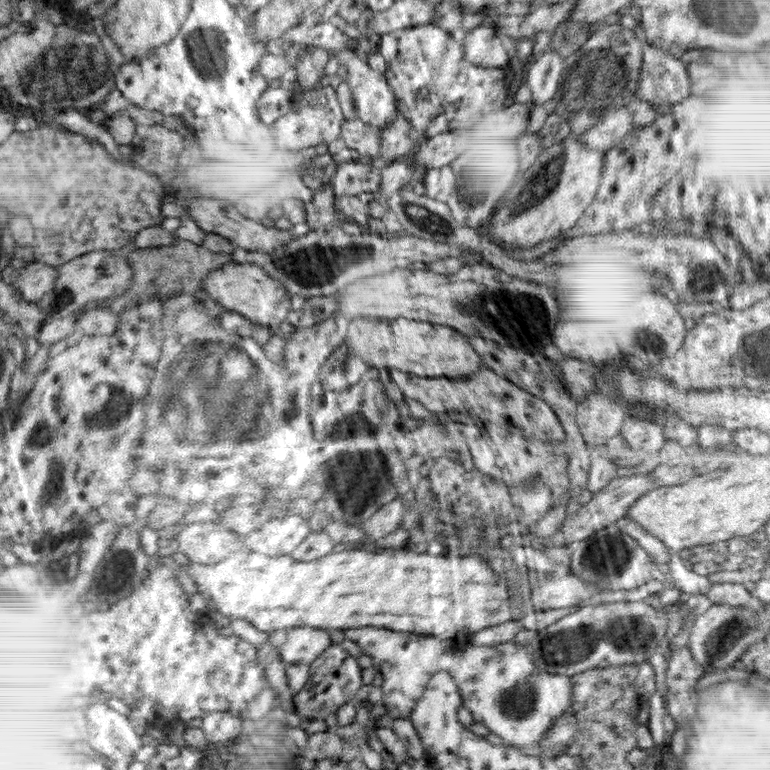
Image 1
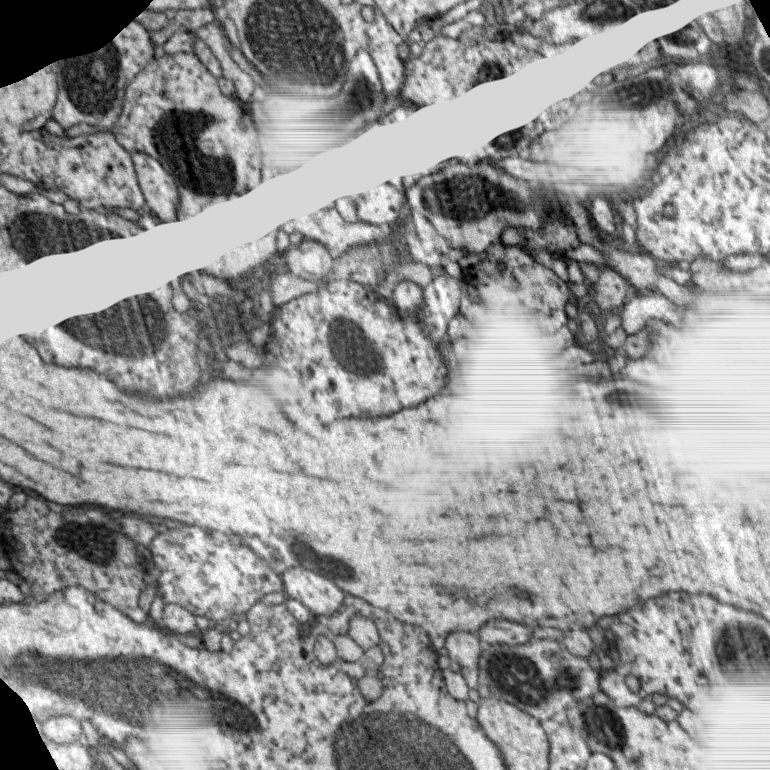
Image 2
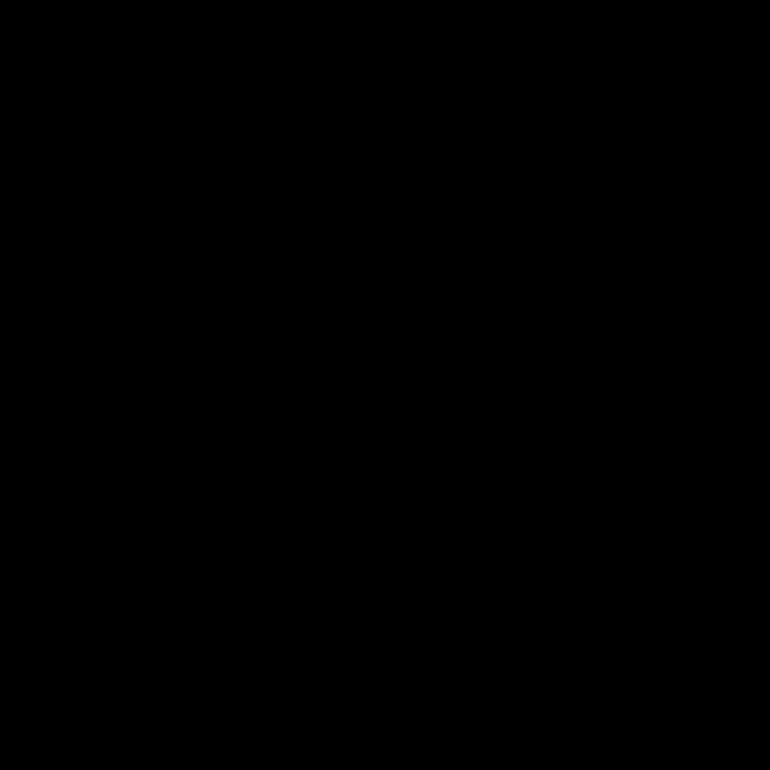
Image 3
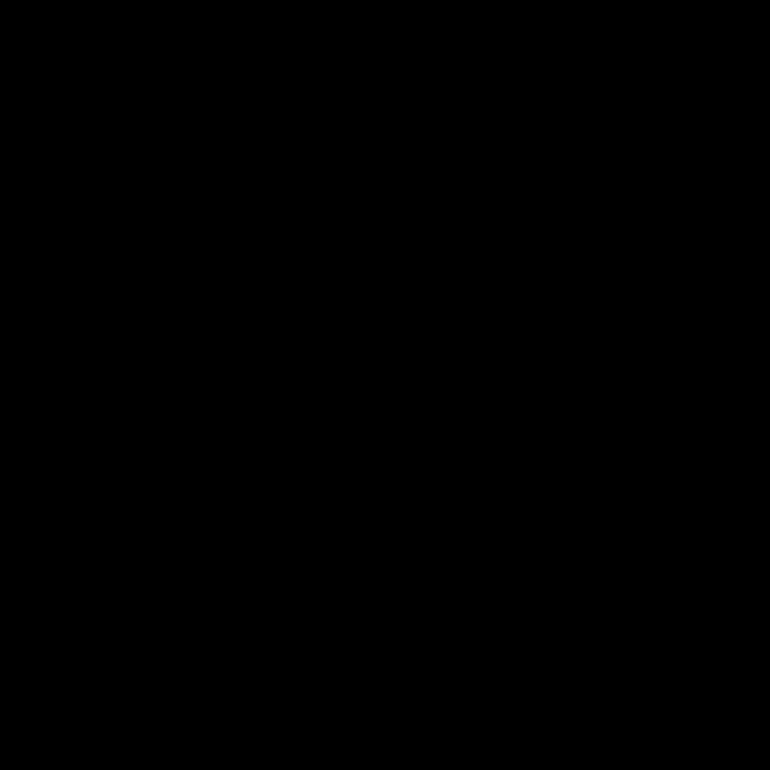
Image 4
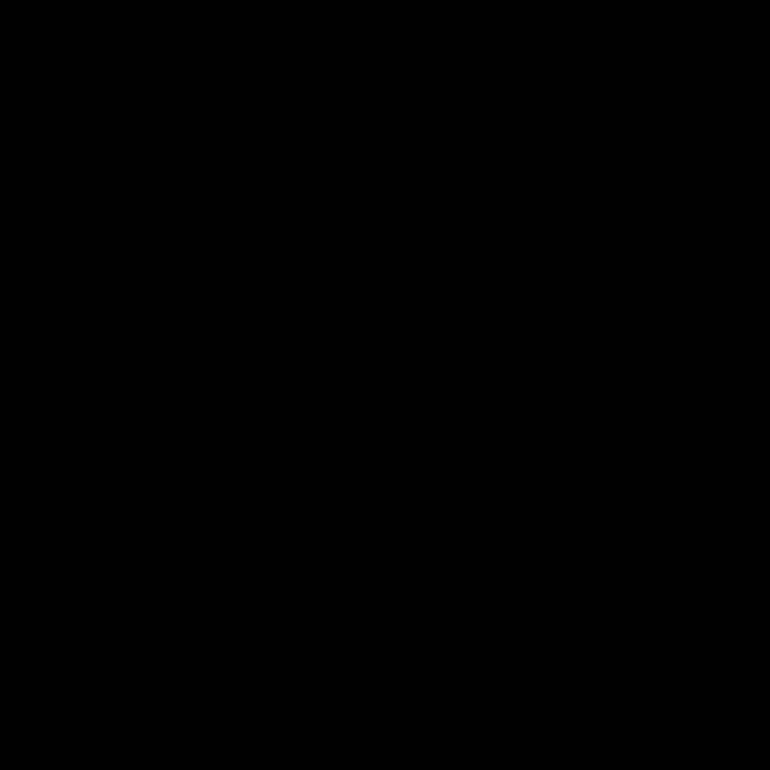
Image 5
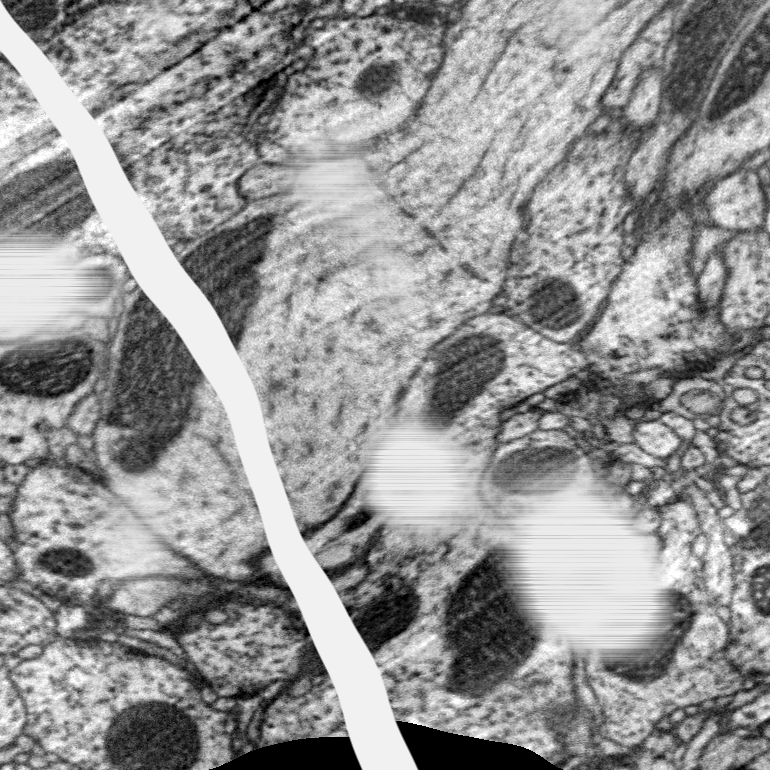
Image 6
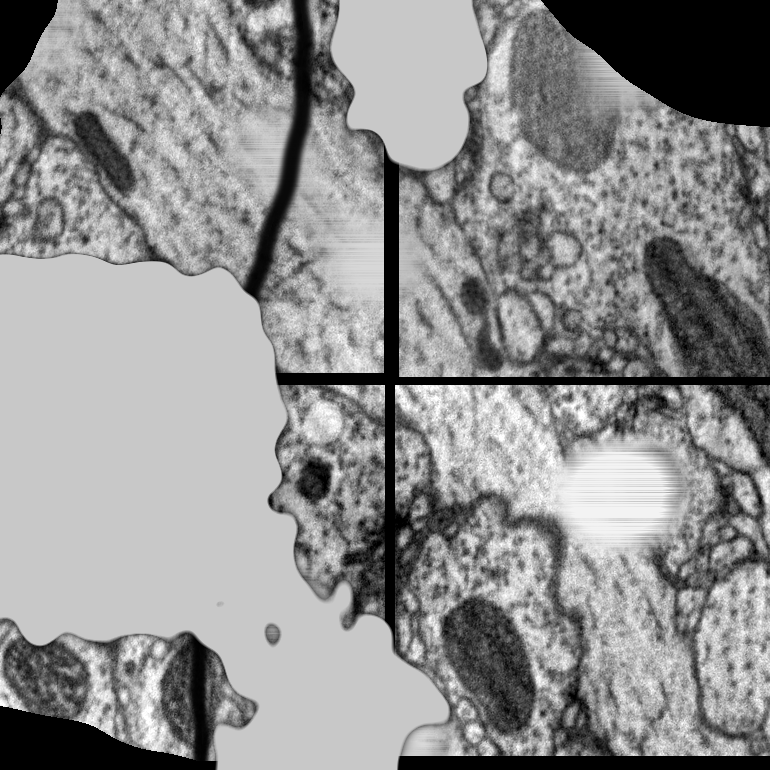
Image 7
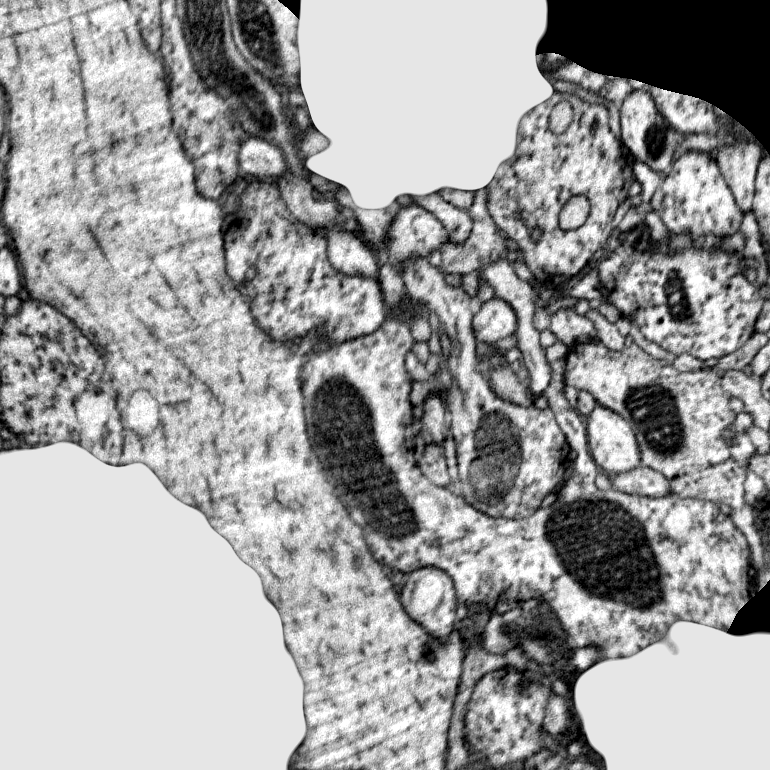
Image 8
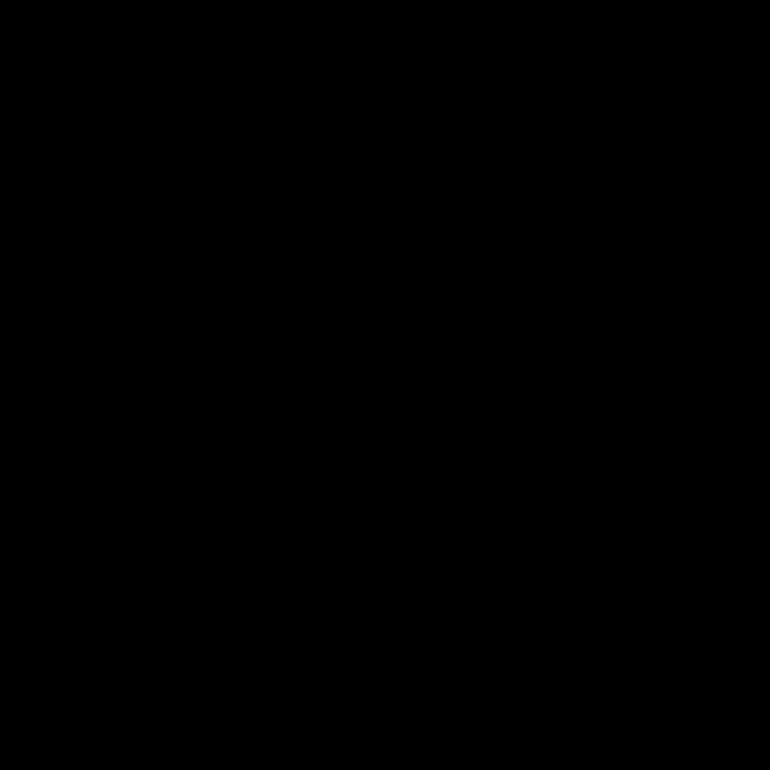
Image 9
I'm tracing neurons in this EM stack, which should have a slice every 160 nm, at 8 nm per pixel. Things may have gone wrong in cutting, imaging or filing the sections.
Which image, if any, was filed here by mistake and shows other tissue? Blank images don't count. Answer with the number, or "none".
1

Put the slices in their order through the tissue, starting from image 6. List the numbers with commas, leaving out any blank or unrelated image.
6, 8, 2, 7

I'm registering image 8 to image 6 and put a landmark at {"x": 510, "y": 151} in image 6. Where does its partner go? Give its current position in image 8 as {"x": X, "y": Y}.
{"x": 180, "y": 280}

